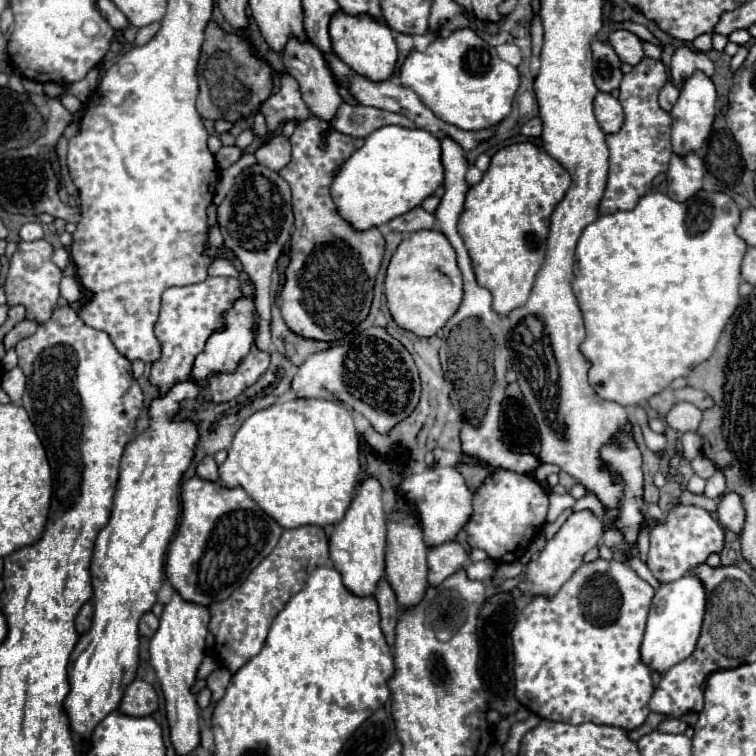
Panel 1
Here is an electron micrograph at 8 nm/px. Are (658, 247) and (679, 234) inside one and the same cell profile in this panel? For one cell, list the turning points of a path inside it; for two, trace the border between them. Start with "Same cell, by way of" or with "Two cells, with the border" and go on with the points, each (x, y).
Same cell, by way of (666, 253)

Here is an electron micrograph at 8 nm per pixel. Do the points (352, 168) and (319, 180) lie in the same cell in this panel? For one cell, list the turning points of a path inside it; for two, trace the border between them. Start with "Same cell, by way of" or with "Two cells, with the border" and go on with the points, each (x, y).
Two cells, with the border (335, 175), (330, 186), (330, 192), (340, 216), (351, 222), (352, 226), (356, 227), (356, 230), (368, 230), (368, 228), (373, 227), (382, 228)

